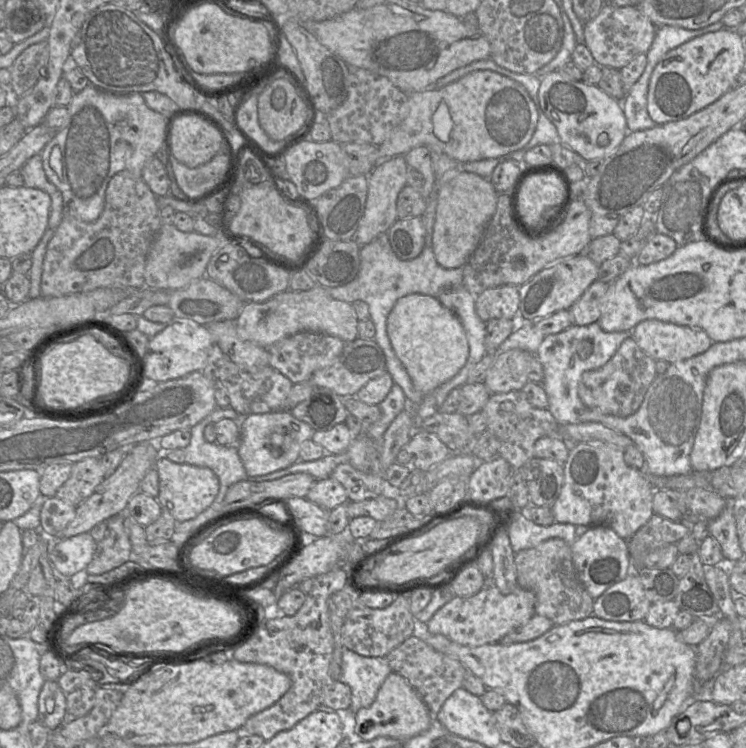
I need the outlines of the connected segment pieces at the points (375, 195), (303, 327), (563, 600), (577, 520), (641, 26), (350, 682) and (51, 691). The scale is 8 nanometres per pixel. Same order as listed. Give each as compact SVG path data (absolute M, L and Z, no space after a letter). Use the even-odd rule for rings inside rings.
M395 156L388 160L381 160L367 176L367 197L364 212L353 237L359 246L364 246L378 235L387 233L398 219L396 202L400 191L407 185L408 168L404 156Z
M317 285L307 291L286 290L264 302L244 302L235 320L241 338L264 348L299 332L317 332L340 338L346 343L358 337L358 318L351 303L334 299L328 289Z
M561 538L547 539L533 548L514 553L517 585L536 594L535 614L550 619L555 625L581 620L593 615L594 599L578 578L572 562L571 545Z
M601 441L579 442L564 463L561 493L551 506L555 522L608 526L628 540L654 514L654 488L645 471L627 465L624 450Z
M605 4L599 14L584 23L585 45L601 67L621 69L639 54L646 54L656 35L656 27L637 7Z
M343 647L340 681L351 688L352 699L349 712L355 714L361 708L369 707L374 702L381 685L391 672L392 670L385 657L366 657Z
M45 681L38 698L41 721L50 731L57 730L67 720L66 693L57 681Z

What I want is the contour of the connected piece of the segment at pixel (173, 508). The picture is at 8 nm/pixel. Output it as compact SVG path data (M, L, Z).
M161 454L154 467L159 475L159 494L157 497L162 513L171 515L177 523L194 519L214 502L219 492L219 479L209 468L187 463L175 463Z

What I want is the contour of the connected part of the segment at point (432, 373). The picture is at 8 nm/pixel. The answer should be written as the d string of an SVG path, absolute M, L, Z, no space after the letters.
M414 293L398 299L387 318L387 334L396 356L411 378L414 389L423 396L455 377L469 357L469 344L461 321L437 298L429 295Z

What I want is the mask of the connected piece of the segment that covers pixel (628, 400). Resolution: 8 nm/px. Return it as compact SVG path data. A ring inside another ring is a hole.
M628 337L606 365L582 374L578 395L590 409L617 417L628 417L639 409L649 386L657 376L655 366L656 360L648 356L632 337Z

